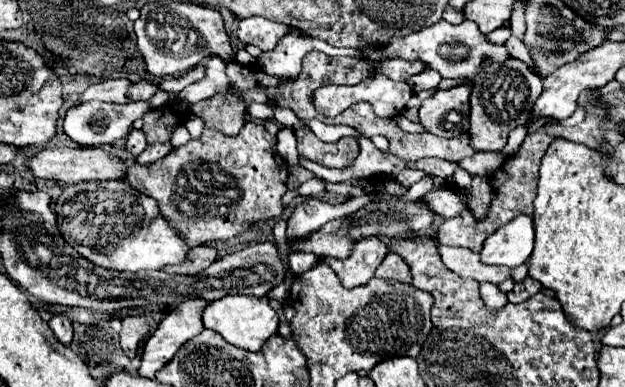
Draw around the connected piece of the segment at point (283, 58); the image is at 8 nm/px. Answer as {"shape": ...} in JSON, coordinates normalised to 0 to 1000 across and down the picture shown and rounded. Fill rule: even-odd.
{"shape":[[[467,78],[467,88],[448,103],[448,119],[442,119],[442,129],[416,140],[410,165],[416,181],[422,181],[438,202],[474,202],[480,191],[483,150],[499,129],[512,129],[528,145],[544,145],[544,124],[534,124],[515,103],[496,98],[480,88],[477,78]]]}

